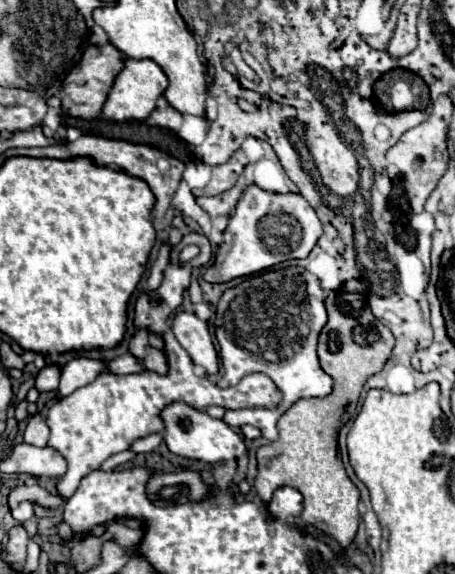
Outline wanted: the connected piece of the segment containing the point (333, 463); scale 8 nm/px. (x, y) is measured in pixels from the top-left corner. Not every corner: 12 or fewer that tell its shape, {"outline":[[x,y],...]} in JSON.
{"outline":[[326,292],[326,398],[298,400],[257,451],[254,488],[304,496],[302,522],[348,546],[360,492],[338,430],[394,336],[364,294]]}

